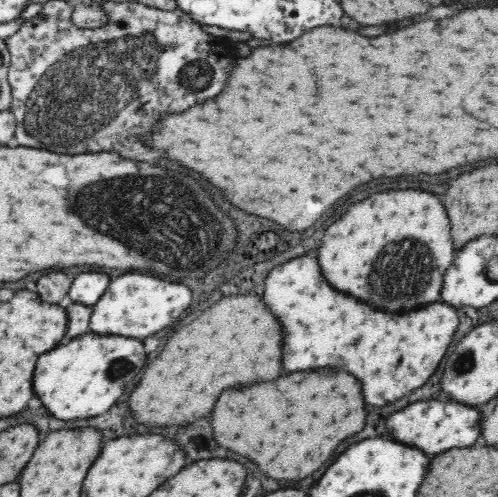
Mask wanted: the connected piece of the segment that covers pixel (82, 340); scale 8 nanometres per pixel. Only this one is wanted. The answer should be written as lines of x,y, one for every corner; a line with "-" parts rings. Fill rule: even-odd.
84,334
40,356
34,374
34,390
48,412
52,412
56,418
90,418
104,414
110,406
114,406
120,396
124,396
126,388
134,382
144,364
146,350
142,340

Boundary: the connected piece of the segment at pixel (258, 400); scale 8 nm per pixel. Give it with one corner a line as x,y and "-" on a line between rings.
314,370
284,374
274,382
256,382
238,390
224,390
214,412
212,428
220,446
230,448
258,464
258,468
276,480
302,480
330,460
342,440
358,434
366,424
366,406
360,382
344,370
328,370
324,378
316,378

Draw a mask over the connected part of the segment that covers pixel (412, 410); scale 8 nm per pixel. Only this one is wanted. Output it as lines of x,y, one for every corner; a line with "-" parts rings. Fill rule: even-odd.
443,394
433,396
430,400
420,400
410,406
406,406
400,412
394,412
388,420
386,426
390,434
404,444
422,448
425,454
435,456
454,448
464,448
473,446
480,438
481,432
481,412
482,405
466,406
463,402
458,402
453,398
448,398

